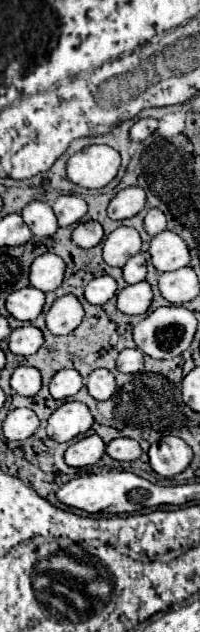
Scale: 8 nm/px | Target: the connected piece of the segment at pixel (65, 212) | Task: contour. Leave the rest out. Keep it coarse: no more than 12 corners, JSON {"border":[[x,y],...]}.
{"border":[[75,194],[59,196],[53,212],[59,226],[71,226],[87,214],[87,202]]}

